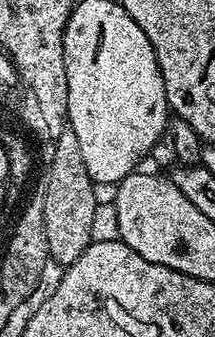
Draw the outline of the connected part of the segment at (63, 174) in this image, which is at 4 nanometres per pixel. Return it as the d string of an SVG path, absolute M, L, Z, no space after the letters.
M64 129L56 135L53 155L45 170L45 187L39 190L43 200L43 222L47 224L47 248L49 257L61 266L70 266L83 252L87 252L91 236L91 223L99 201L98 187L83 164L83 152L79 152L79 139L71 129Z

